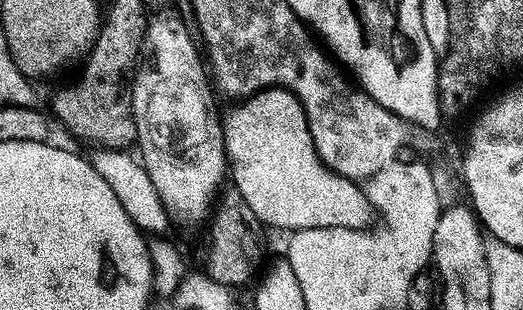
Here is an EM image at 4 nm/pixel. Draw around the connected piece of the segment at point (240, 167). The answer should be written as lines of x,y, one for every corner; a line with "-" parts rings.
265,88
255,95
245,97
239,101
238,106
234,107
226,116
223,117
222,127
224,129
224,151
225,159
230,175
231,183
244,198
244,202
248,204
248,208
252,210
258,222
261,225
266,225
285,232
300,231
302,229
367,229
371,220
374,220
374,209
372,204
368,201
368,196
365,195
361,185
357,181
341,176
335,171
326,167
320,160
320,155
317,154
316,147
313,144
313,138
310,134
309,124
306,122
305,112
302,110
301,103
298,102
292,92
286,91
284,88

